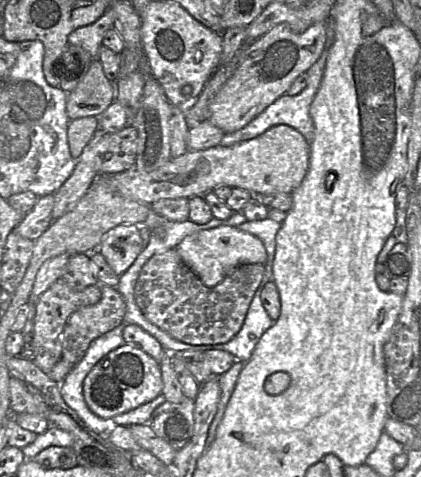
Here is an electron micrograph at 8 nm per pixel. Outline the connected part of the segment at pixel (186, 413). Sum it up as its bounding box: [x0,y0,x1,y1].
[149,398,194,450]

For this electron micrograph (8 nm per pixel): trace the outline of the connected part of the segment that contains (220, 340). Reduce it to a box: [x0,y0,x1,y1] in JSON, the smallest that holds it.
[134,248,264,345]

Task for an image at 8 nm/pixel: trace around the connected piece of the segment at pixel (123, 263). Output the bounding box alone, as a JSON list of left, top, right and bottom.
[98,224,142,276]

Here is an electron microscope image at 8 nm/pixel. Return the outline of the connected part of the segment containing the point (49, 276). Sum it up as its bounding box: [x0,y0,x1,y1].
[24,253,71,344]

